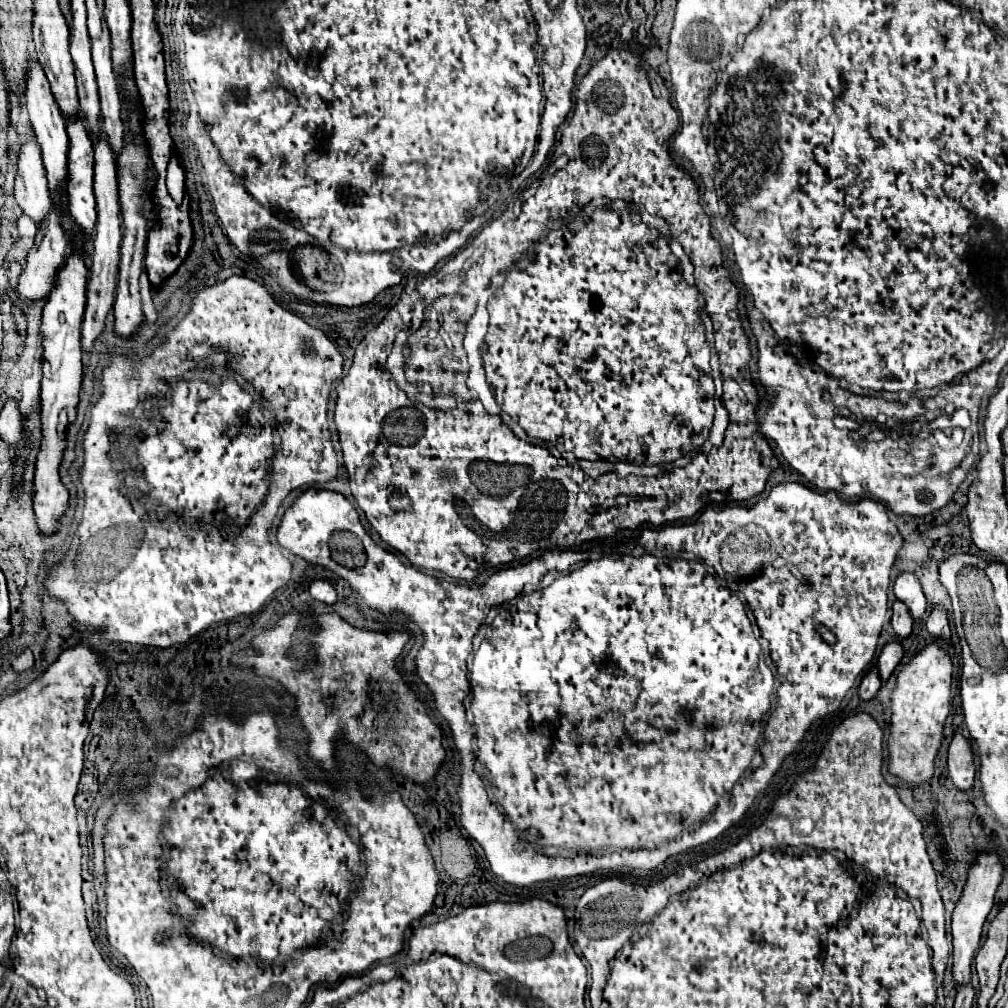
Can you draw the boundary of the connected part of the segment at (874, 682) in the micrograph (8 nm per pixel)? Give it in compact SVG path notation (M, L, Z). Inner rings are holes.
M872 667L866 675L864 675L864 679L862 679L862 683L860 683L860 687L858 687L858 697L860 697L860 701L870 701L870 699L874 699L876 697L876 693L878 693L878 689L880 689L880 677L878 677L878 671L876 671L876 667Z

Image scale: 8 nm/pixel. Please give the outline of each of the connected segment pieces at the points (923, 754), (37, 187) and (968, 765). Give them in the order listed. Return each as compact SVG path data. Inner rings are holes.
M936 645L920 651L900 673L892 693L892 733L888 737L890 771L908 783L928 781L934 773L934 759L942 743L944 721L950 713L950 657Z
M28 125L28 135L22 139L16 157L16 187L14 197L20 209L40 225L44 221L44 211L48 211L50 189L46 181L46 171L42 163L42 151Z
M960 733L952 737L952 743L948 747L948 775L960 791L968 791L974 785L974 755L968 741Z

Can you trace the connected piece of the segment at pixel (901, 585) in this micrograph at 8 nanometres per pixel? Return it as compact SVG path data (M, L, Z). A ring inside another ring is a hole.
M898 575L898 579L894 581L894 595L908 605L912 619L920 619L926 613L926 597L914 575Z

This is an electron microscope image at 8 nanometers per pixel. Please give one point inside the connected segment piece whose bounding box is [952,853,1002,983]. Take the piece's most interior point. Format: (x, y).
(968, 918)

